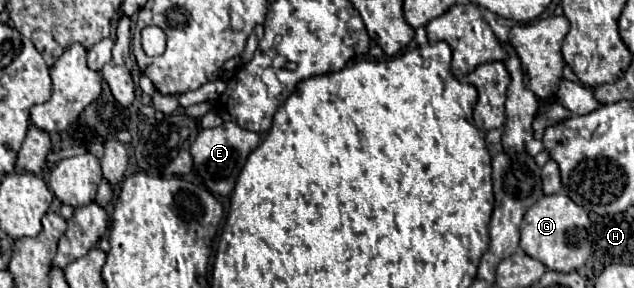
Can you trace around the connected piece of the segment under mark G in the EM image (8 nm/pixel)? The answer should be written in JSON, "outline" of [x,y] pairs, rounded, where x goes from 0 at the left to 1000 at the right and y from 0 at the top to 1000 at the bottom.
{"outline":[[[869,674],[847,694],[825,750],[822,771],[822,861],[860,910],[866,938],[901,944],[913,938],[932,882],[932,833],[929,833],[929,750],[926,736],[910,715],[894,674]]]}

